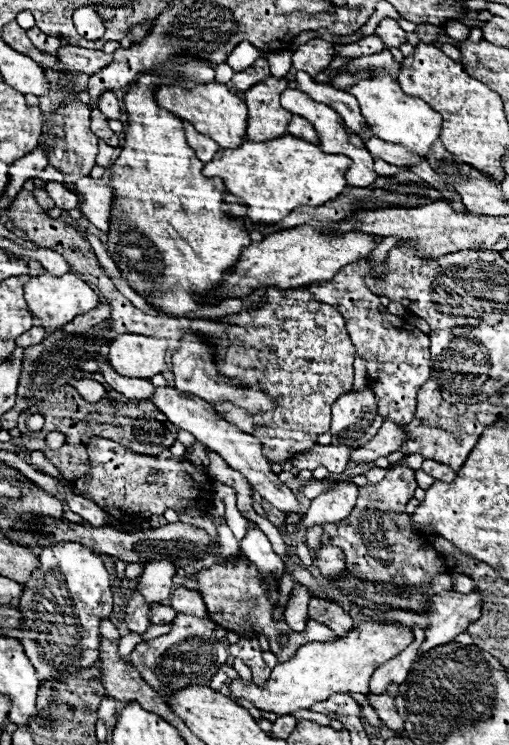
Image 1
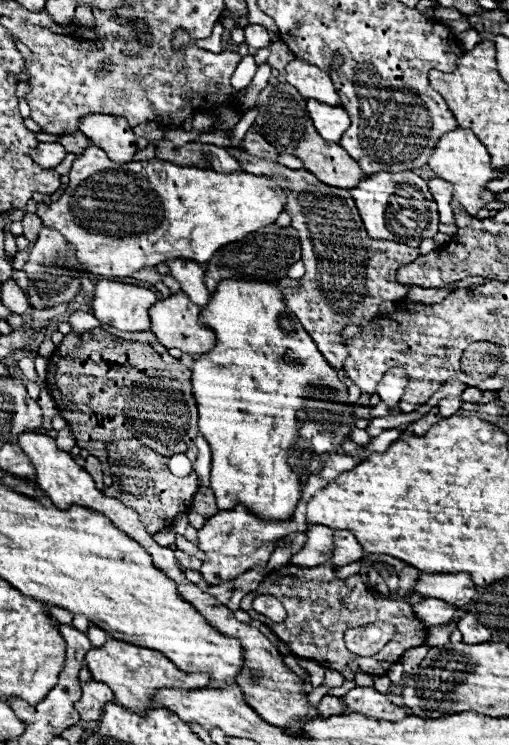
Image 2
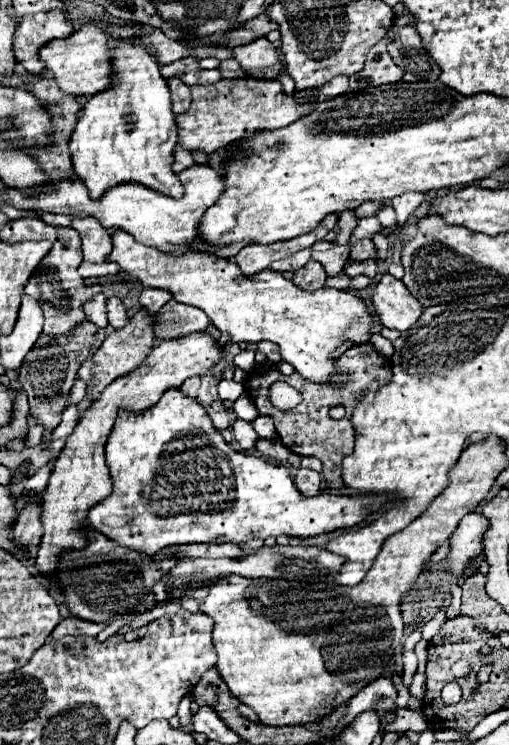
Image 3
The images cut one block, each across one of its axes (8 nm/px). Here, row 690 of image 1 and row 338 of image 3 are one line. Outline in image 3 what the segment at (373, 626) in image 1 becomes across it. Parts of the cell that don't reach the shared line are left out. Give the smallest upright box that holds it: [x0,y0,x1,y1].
[108,232,370,384]

